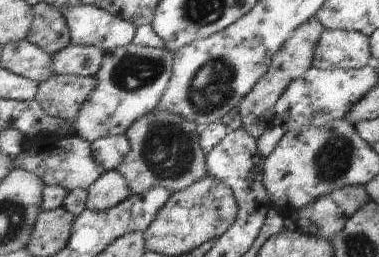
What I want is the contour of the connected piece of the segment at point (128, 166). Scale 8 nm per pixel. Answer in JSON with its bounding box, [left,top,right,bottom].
[115,110,207,194]

